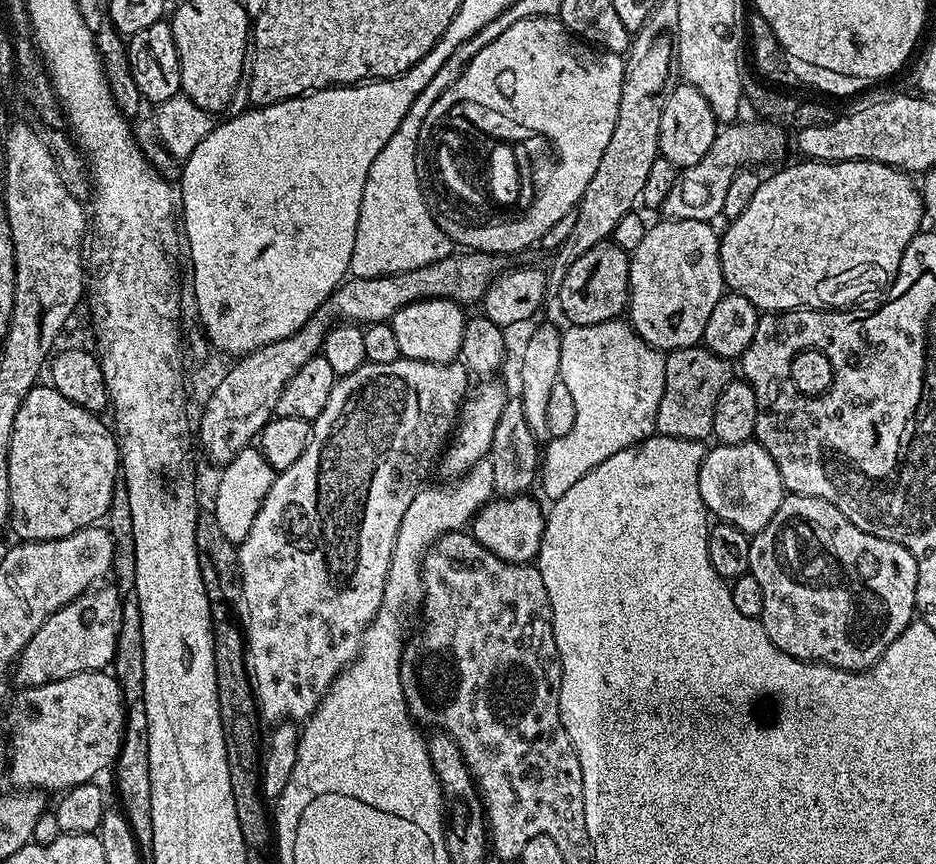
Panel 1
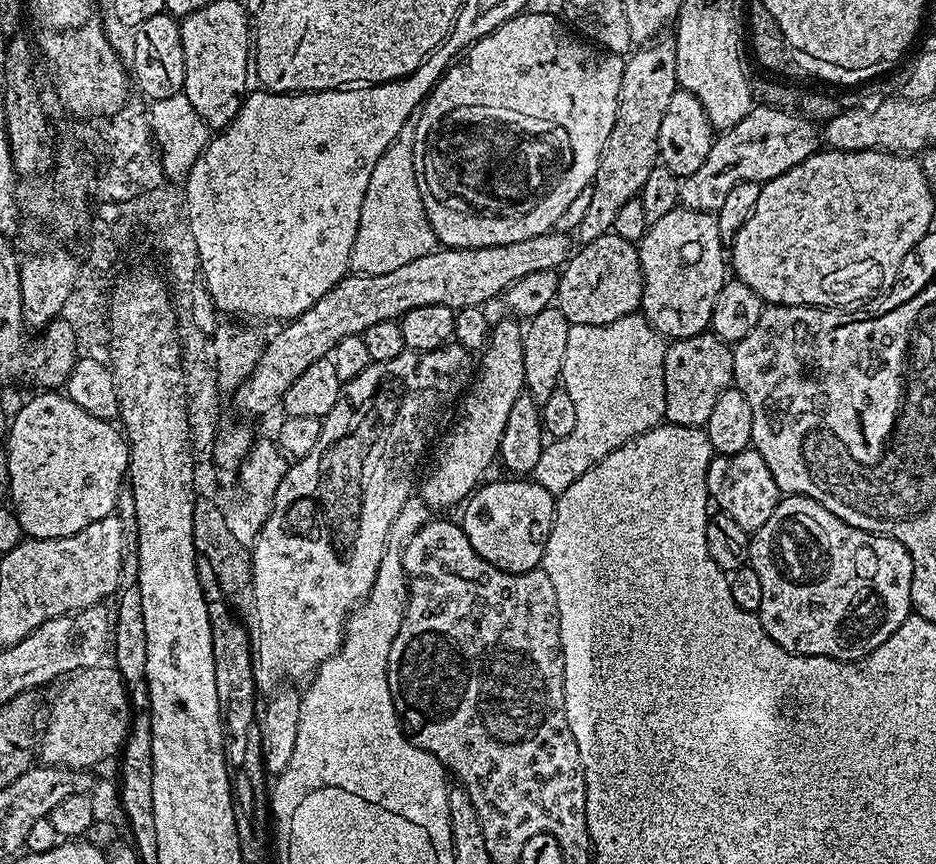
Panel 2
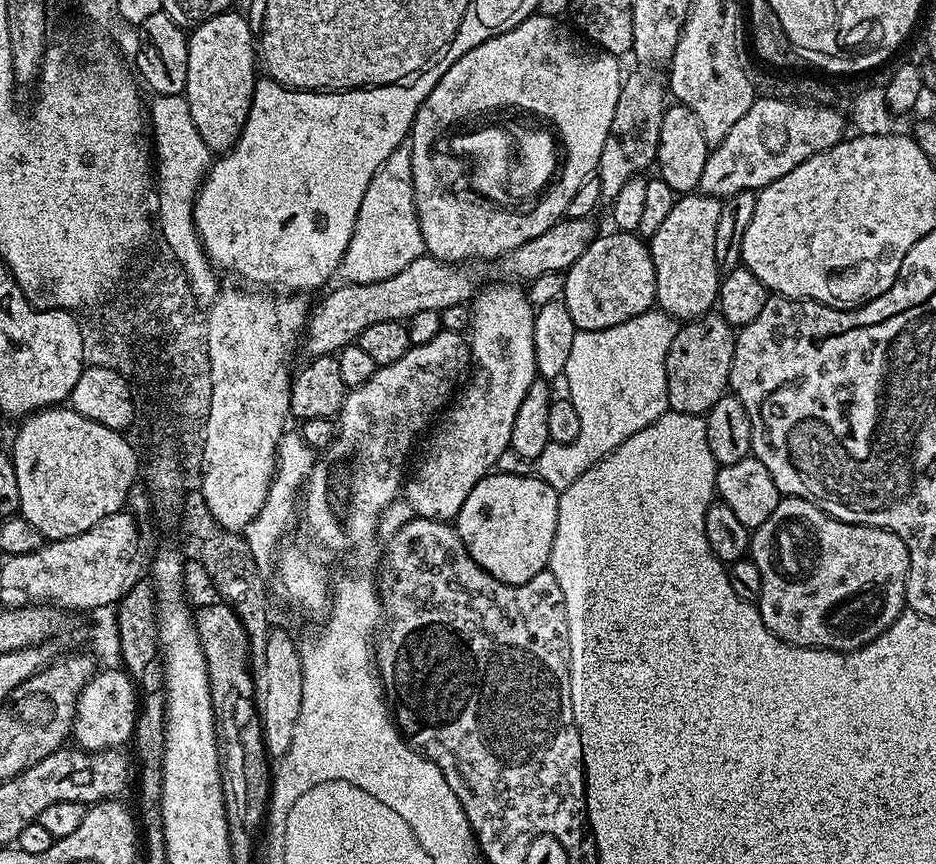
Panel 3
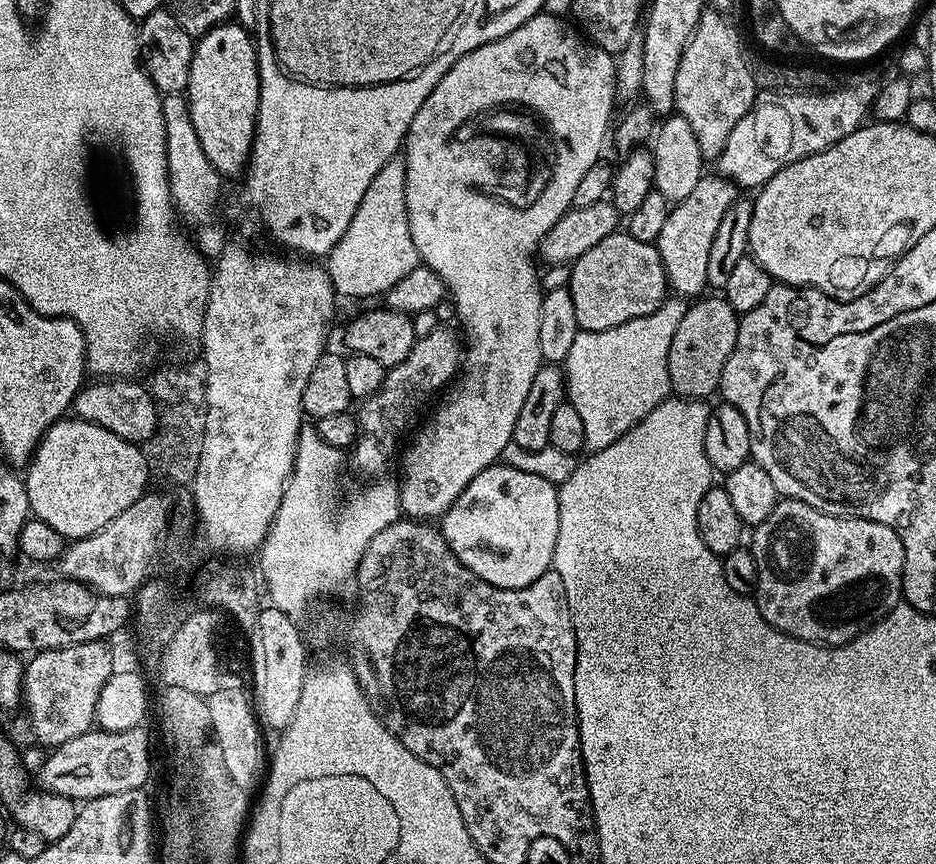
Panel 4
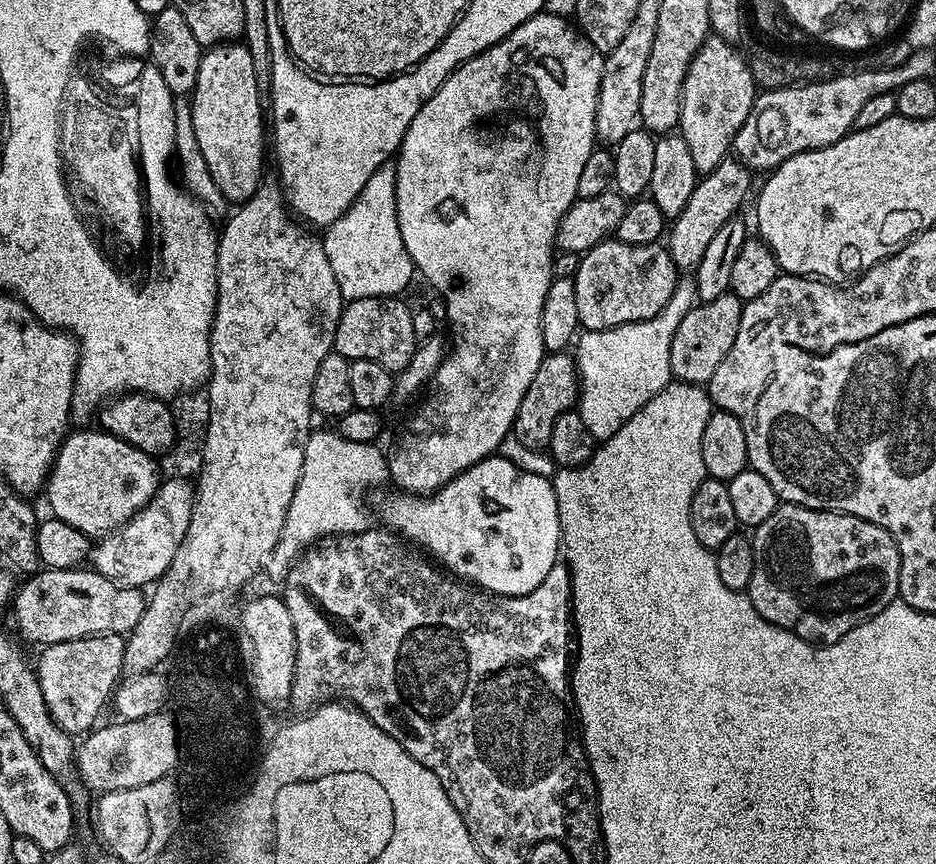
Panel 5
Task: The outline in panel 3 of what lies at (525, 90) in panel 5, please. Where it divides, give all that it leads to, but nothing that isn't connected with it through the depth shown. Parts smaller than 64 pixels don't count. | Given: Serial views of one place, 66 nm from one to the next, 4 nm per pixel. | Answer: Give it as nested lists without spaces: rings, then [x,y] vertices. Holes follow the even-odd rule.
[[[533,14],[518,26],[474,46],[474,50],[462,54],[462,58],[458,58],[458,62],[454,62],[454,66],[450,66],[450,70],[442,74],[434,90],[430,90],[426,102],[422,102],[412,123],[410,147],[418,222],[427,255],[434,259],[446,260],[449,264],[469,262],[468,260],[499,261],[507,252],[522,246],[522,242],[530,242],[530,238],[538,238],[538,234],[546,234],[550,226],[565,219],[571,200],[582,184],[597,171],[599,156],[602,154],[610,122],[613,121],[614,110],[618,104],[622,83],[622,60],[621,57],[612,56],[603,48],[597,48],[595,44],[581,38],[567,23],[560,23],[564,22],[557,17]],[[500,287],[504,288],[477,291],[471,301],[471,363],[475,368],[477,366],[476,376],[467,377],[466,383],[459,389],[460,397],[456,396],[439,417],[435,425],[436,433],[433,434],[432,441],[424,452],[424,461],[413,476],[411,473],[406,484],[406,499],[413,513],[427,520],[455,521],[456,515],[462,510],[462,502],[466,502],[470,490],[474,490],[474,486],[478,486],[480,479],[489,475],[499,465],[496,463],[503,458],[504,451],[507,453],[510,448],[514,414],[518,414],[518,406],[522,406],[522,398],[526,398],[526,390],[530,390],[530,386],[538,378],[534,362],[534,318],[536,317],[534,306],[529,302],[527,291],[523,287]]]

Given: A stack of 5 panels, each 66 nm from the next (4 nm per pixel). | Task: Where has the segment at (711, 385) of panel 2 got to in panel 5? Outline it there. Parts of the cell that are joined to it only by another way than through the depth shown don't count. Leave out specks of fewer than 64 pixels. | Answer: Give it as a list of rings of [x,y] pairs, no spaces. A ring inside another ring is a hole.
[[[729,290],[713,300],[705,300],[697,303],[694,308],[682,318],[682,323],[678,330],[674,330],[674,342],[670,342],[670,366],[672,367],[673,377],[681,384],[697,384],[699,386],[707,385],[710,378],[714,378],[714,370],[722,366],[722,360],[726,354],[730,354],[730,346],[734,346],[734,338],[738,338],[738,326],[742,322],[742,310],[745,301]]]

